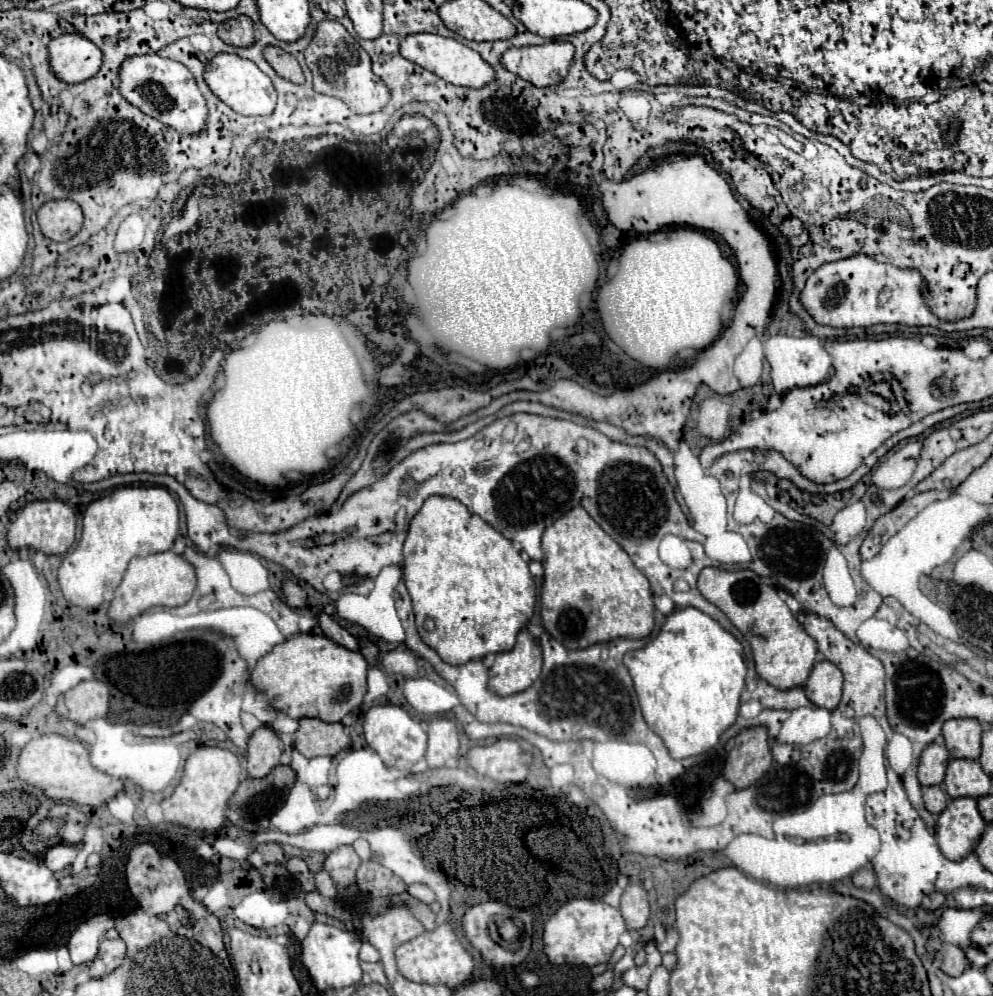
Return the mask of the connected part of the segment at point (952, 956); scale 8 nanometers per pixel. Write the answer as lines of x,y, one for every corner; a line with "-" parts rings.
930,940
930,952
934,950
942,950
942,970
948,974
948,976
960,976
966,968
968,968
968,960
966,960
966,954
962,948
956,948
952,944
940,944
938,940

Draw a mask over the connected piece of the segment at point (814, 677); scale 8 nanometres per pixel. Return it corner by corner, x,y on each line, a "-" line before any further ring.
820,662
808,676
806,696
812,704
834,710
842,698
842,672
832,662

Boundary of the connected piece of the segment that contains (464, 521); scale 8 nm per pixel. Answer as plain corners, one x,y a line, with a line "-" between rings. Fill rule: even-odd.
440,496
428,498
410,522
404,542
404,584
412,598
420,638
452,666
484,658
490,652
498,654
512,650
518,632
532,618
536,604
536,584
528,572
528,562
512,542
482,518
470,514
462,502
-
426,618
434,620
434,630
424,628

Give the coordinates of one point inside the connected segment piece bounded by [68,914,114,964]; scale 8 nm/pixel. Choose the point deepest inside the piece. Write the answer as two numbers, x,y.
83,945

